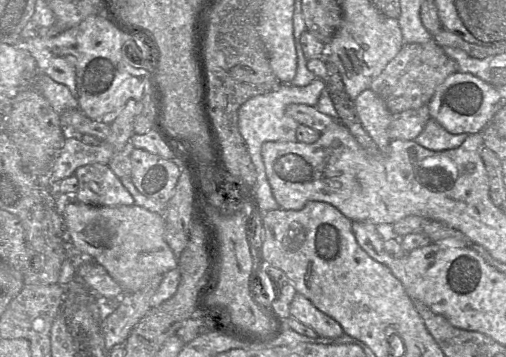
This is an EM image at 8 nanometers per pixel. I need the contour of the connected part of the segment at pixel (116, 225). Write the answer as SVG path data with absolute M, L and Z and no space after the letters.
M70 203L62 207L62 217L65 240L75 252L102 265L124 293L139 291L154 277L178 267L178 258L164 238L164 215L136 205L109 207Z

